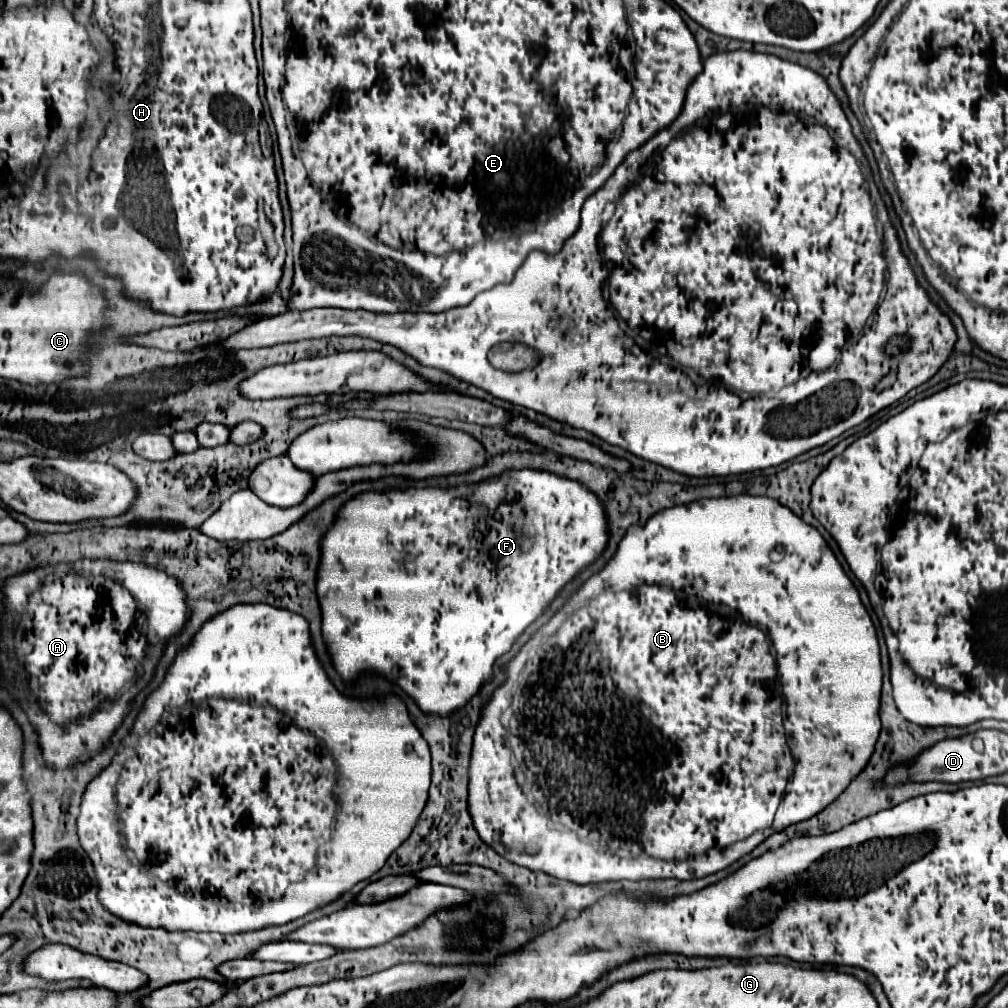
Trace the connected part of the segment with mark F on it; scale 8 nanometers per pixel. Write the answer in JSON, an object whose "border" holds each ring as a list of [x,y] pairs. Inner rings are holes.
{"border":[[[536,470],[512,472],[512,476],[506,472],[498,478],[475,485],[473,494],[466,494],[460,490],[440,490],[440,488],[392,490],[386,494],[364,492],[346,502],[338,516],[340,518],[332,524],[328,536],[322,538],[322,560],[318,568],[318,600],[322,608],[322,630],[334,660],[334,668],[346,682],[352,682],[364,670],[398,676],[396,684],[408,696],[412,696],[424,712],[436,712],[440,716],[448,716],[450,712],[454,712],[454,708],[464,706],[470,700],[470,696],[474,696],[480,690],[482,682],[492,678],[494,660],[510,650],[510,646],[513,646],[526,627],[543,614],[549,603],[560,592],[560,588],[566,582],[570,582],[580,572],[580,568],[590,564],[602,552],[608,540],[604,506],[590,490],[586,490],[582,484],[576,484],[574,480]]]}

